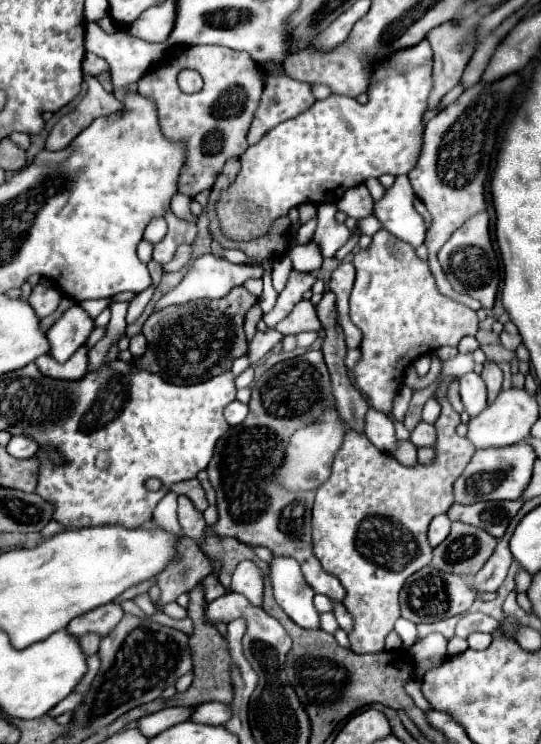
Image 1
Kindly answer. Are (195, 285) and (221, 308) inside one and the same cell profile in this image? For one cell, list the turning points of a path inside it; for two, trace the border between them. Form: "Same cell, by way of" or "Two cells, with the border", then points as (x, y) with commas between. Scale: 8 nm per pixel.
Two cells, with the border (154, 312), (171, 305), (185, 304), (187, 301), (220, 299), (227, 295), (231, 289), (244, 286)

